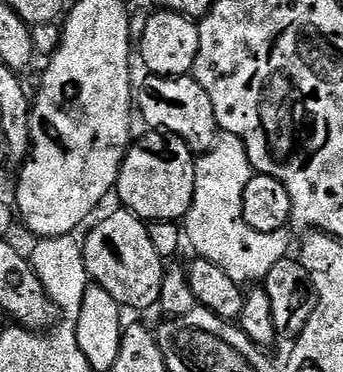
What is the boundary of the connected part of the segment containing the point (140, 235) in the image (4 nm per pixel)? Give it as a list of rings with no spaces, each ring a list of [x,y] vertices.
[[[126,209],[118,210],[111,212],[102,223],[95,224],[89,236],[84,236],[87,273],[90,280],[102,286],[122,308],[134,307],[137,311],[156,308],[163,289],[166,264],[159,253],[155,253],[155,245],[151,245],[149,228],[144,219]]]

